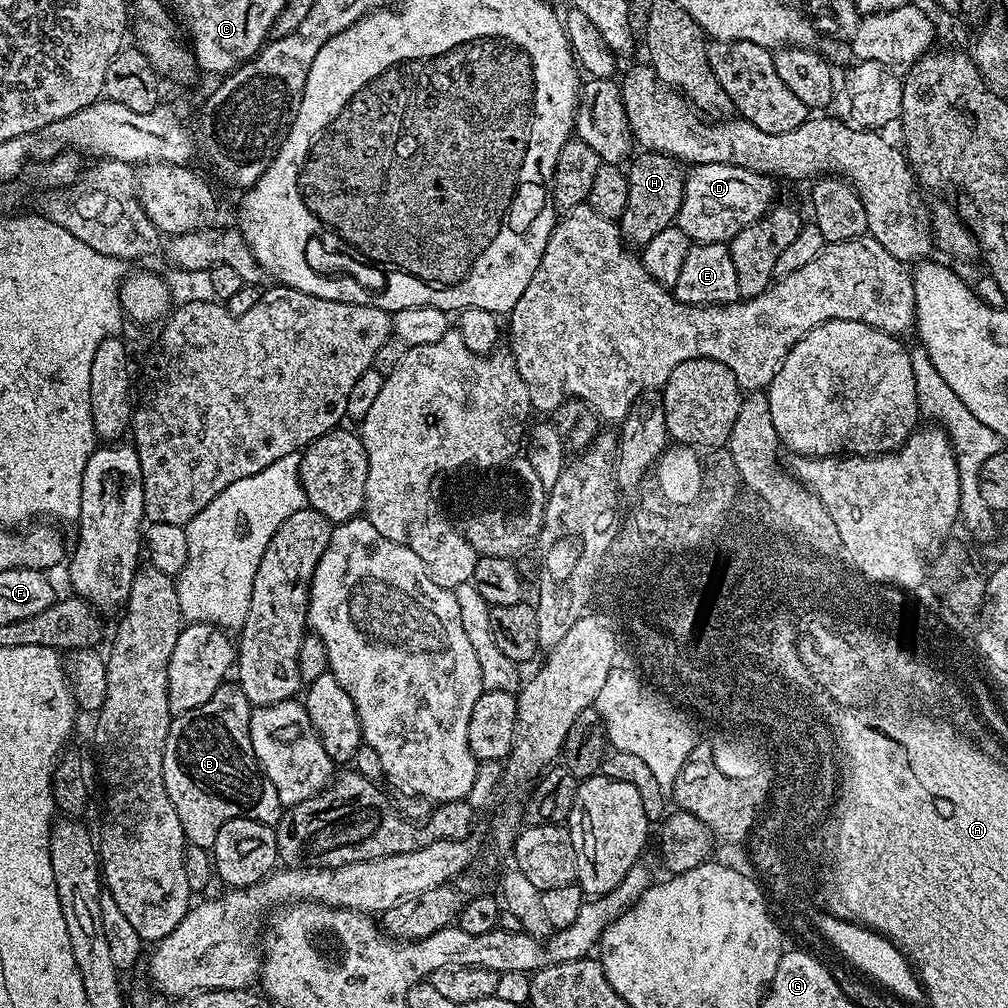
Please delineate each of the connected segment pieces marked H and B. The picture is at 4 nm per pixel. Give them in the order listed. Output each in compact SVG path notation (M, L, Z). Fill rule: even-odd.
M645 150L639 154L641 156L637 155L626 168L628 197L624 212L618 221L620 235L629 245L636 244L632 246L643 246L650 242L650 238L654 238L654 234L673 227L684 197L686 175L685 165L673 156Z
M239 686L228 687L219 688L209 700L194 710L179 713L168 731L164 751L166 794L170 802L174 802L174 810L178 810L178 822L182 822L184 839L188 844L209 850L214 846L214 838L218 838L218 830L222 830L222 826L234 818L245 816L275 826L282 815L278 789L274 782L270 782L270 778L264 776L250 742L250 718L254 705Z

